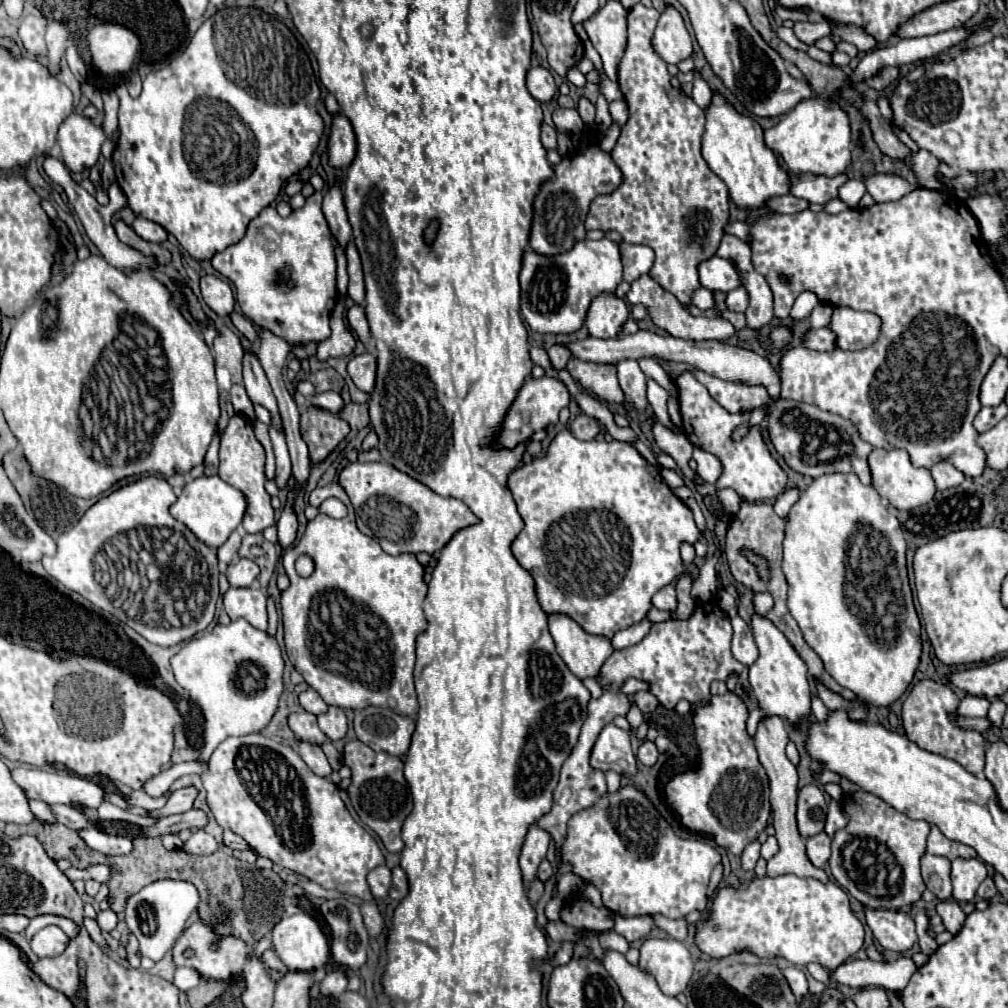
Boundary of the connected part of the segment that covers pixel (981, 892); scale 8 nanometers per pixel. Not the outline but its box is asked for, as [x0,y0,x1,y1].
[977,878,997,900]

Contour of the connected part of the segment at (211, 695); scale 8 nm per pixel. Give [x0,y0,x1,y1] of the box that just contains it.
[171,618,285,760]

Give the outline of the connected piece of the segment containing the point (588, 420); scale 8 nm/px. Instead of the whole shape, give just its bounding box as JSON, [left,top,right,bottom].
[569,412,603,440]

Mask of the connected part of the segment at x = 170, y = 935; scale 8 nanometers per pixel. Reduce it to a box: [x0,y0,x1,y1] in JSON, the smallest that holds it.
[125,880,199,962]

